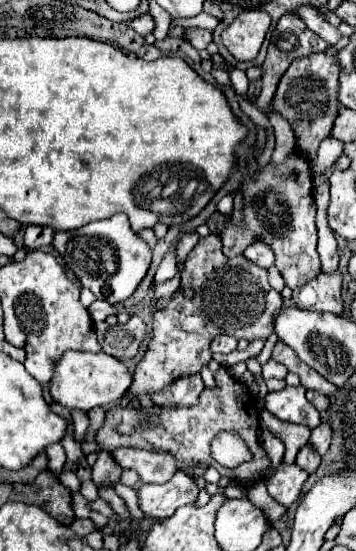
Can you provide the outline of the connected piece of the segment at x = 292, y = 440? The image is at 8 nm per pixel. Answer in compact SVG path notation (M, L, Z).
M267 410L261 412L261 424L267 426L275 436L279 436L285 442L285 456L283 462L287 460L289 464L295 462L297 452L309 442L311 430L305 426L297 426L297 424L289 424L289 422L281 422L275 416L271 416Z

